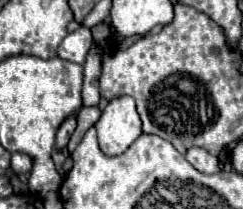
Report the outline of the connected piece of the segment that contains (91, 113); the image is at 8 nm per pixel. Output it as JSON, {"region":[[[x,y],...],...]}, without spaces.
{"region":[[[82,107],[82,109],[78,111],[78,125],[76,125],[74,135],[72,135],[70,141],[68,141],[68,153],[80,143],[82,135],[86,133],[86,129],[92,127],[92,125],[98,121],[98,117],[100,117],[100,109],[98,109],[98,107]]]}

